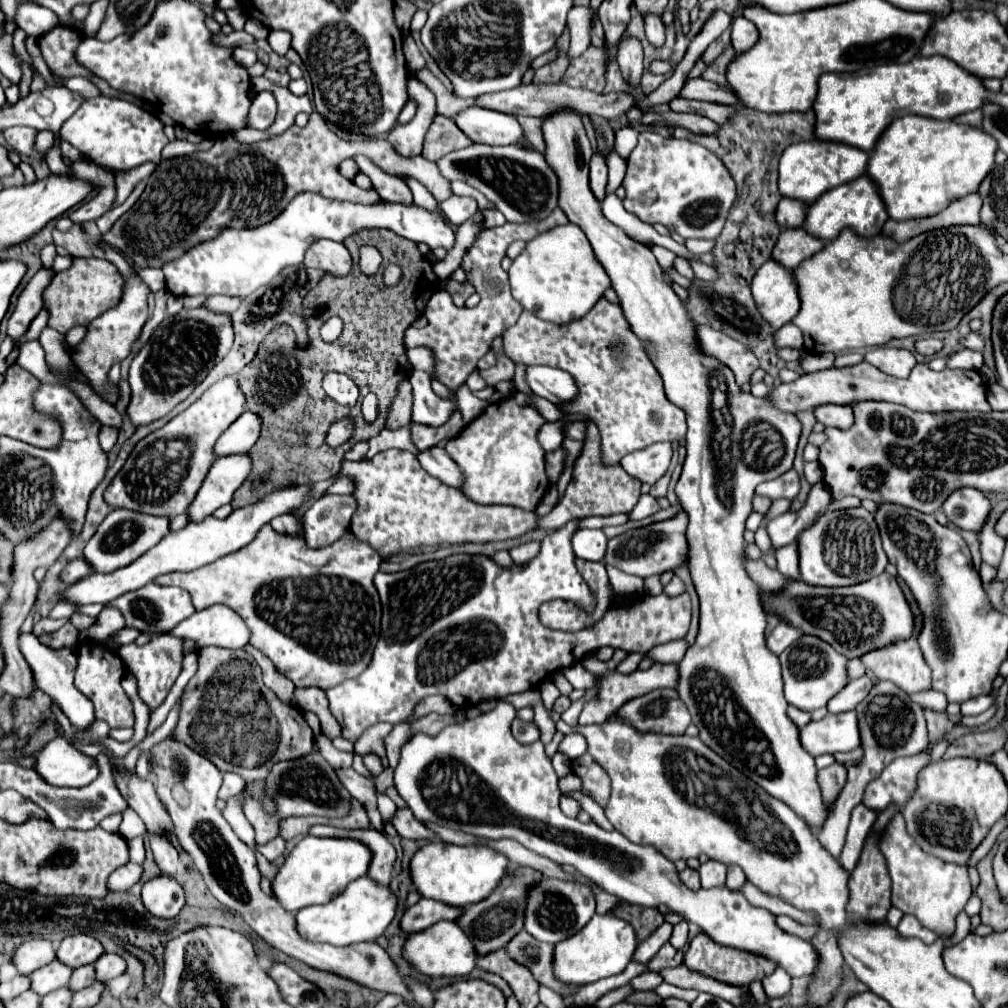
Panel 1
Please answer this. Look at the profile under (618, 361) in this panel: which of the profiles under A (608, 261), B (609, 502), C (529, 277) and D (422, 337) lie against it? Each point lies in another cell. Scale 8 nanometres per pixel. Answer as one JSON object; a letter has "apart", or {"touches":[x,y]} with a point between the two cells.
{"A":{"touches":[655,370]},"B":{"touches":[600,445]},"C":{"touches":[554,322]},"D":{"touches":[513,325]}}

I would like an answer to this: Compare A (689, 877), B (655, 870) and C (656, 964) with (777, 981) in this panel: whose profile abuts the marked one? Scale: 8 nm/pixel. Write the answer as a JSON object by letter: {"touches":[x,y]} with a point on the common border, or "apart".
{"A":"apart","B":{"touches":[784,970]},"C":"apart"}

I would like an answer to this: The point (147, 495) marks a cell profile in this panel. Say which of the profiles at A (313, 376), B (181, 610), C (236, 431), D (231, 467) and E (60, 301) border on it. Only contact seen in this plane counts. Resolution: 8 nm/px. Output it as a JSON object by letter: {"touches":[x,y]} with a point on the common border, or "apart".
{"A":{"touches":[241,392]},"B":"apart","C":{"touches":[225,430]},"D":{"touches":[201,485]},"E":"apart"}

